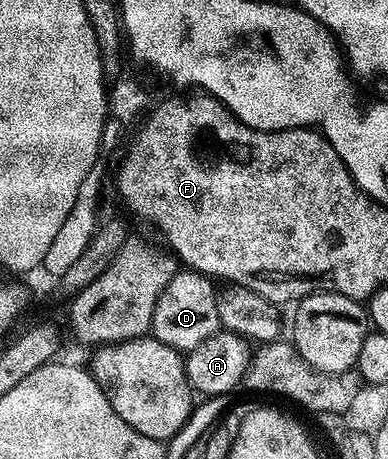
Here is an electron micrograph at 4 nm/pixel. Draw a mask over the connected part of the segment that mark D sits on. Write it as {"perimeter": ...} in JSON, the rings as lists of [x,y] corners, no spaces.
{"perimeter":[[[179,271],[168,283],[155,305],[152,336],[163,341],[168,347],[179,351],[189,351],[215,337],[223,328],[218,304],[220,293],[214,290],[215,282],[211,278],[193,271]]]}

